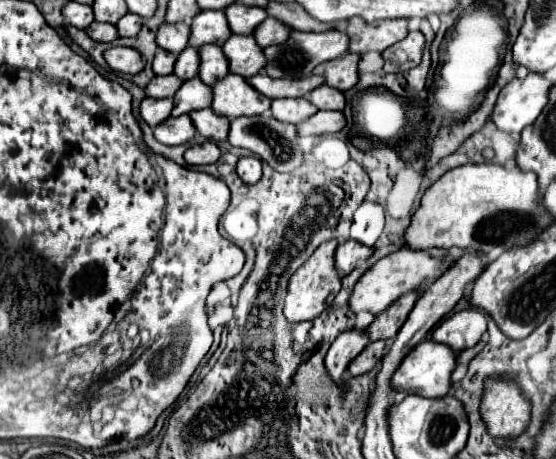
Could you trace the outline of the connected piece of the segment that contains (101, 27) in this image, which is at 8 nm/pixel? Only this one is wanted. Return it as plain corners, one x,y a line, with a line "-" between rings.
92,22
88,28
84,28
84,32
96,40
96,42
112,42
118,38
116,26
114,24
100,24
100,22

